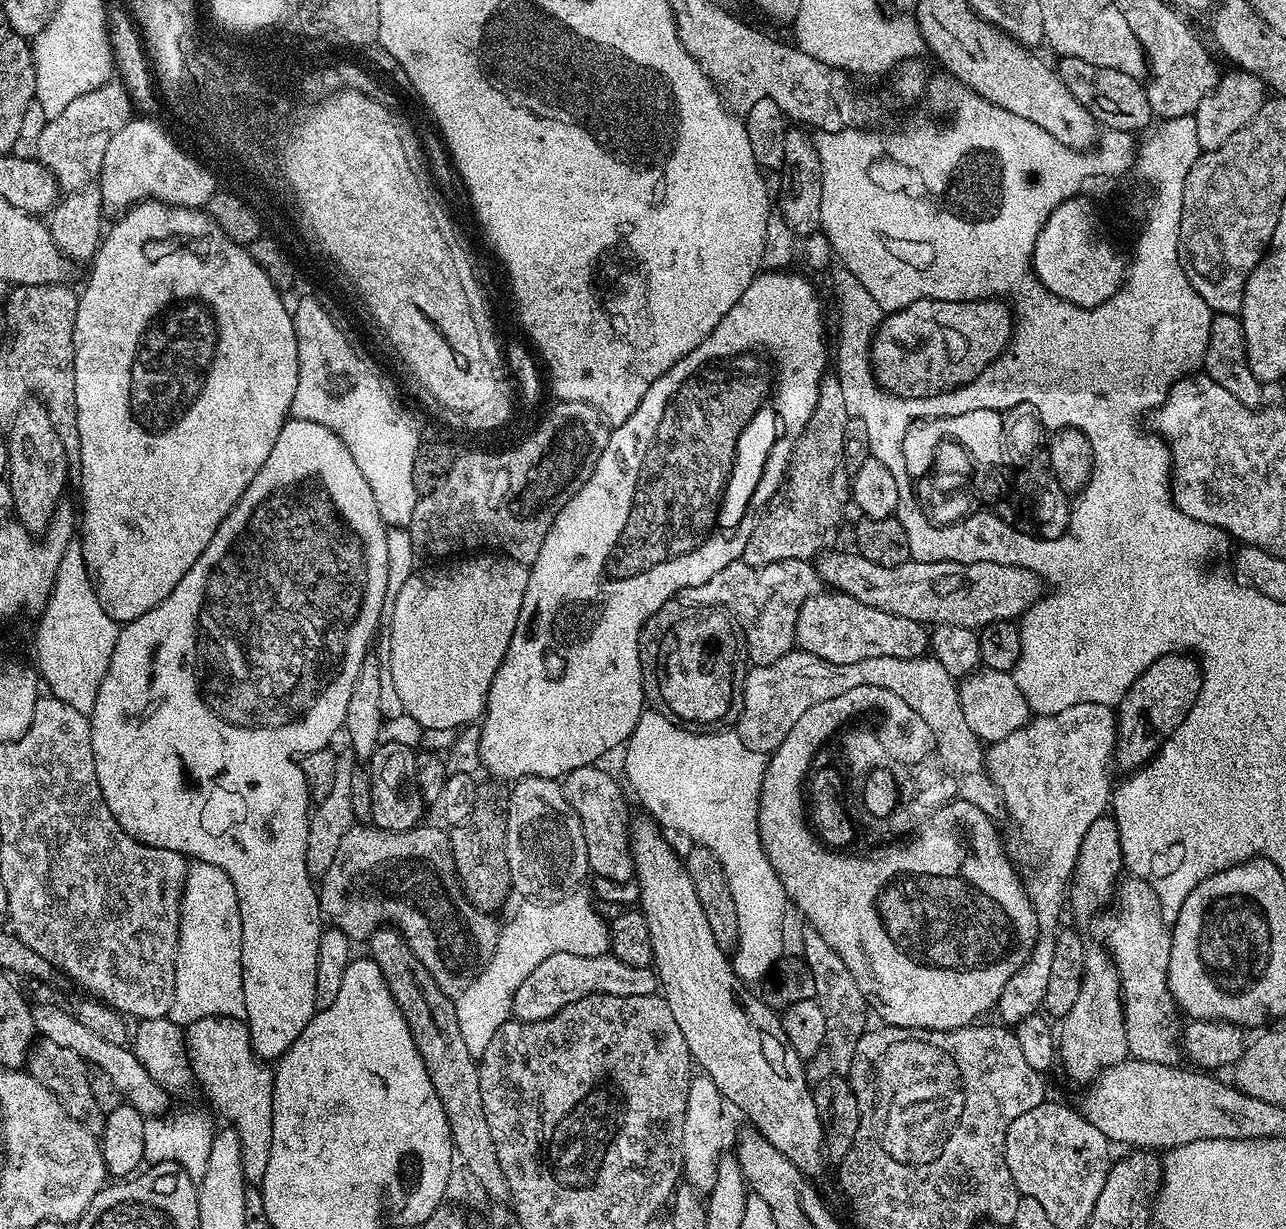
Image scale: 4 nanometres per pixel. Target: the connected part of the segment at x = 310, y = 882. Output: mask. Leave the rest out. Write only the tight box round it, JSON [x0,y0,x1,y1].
[90,418,389,1062]

